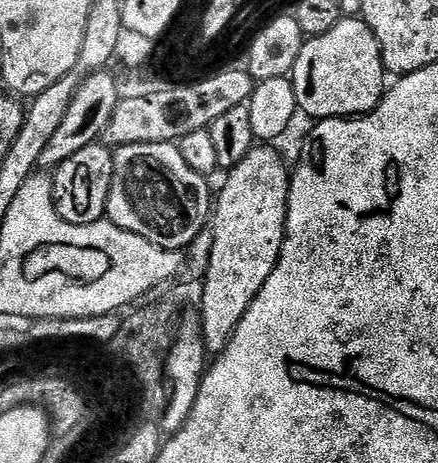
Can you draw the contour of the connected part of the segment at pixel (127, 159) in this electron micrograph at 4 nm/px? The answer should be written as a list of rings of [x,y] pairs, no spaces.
[[[141,143],[119,147],[114,151],[112,189],[108,193],[105,218],[121,231],[131,231],[152,245],[160,245],[163,251],[182,251],[211,222],[212,194],[207,176],[196,173],[196,169],[185,163],[177,143]]]

